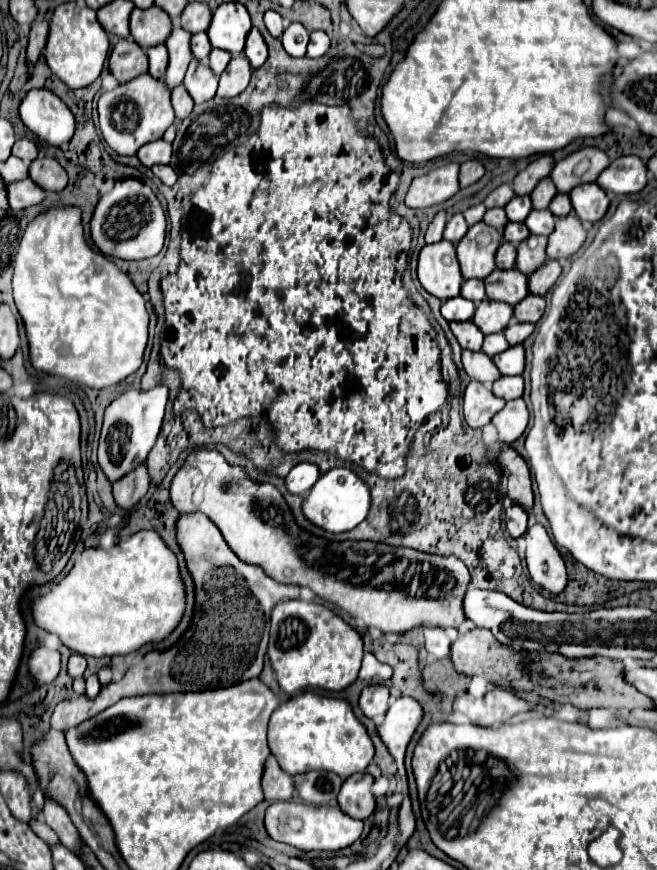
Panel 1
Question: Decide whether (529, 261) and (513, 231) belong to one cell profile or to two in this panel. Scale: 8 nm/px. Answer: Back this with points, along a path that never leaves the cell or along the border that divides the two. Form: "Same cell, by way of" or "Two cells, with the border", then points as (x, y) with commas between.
Two cells, with the border (516, 245), (518, 245), (520, 242), (523, 242), (525, 239), (528, 239), (528, 236), (531, 233)

